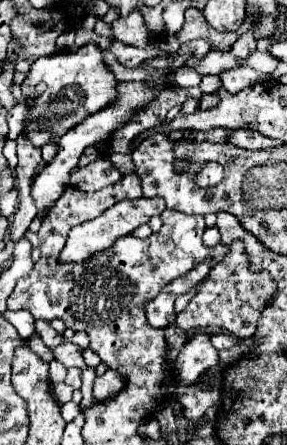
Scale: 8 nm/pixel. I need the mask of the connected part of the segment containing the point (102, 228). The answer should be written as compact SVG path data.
M142 196L138 200L120 200L118 204L114 204L106 212L102 212L102 216L98 216L90 222L82 222L68 232L68 240L66 240L66 246L60 254L60 262L70 264L70 262L86 262L86 260L94 258L94 254L110 248L116 238L130 234L140 224L146 224L152 216L160 216L164 208L166 208L164 200L158 200L158 198L144 198Z

